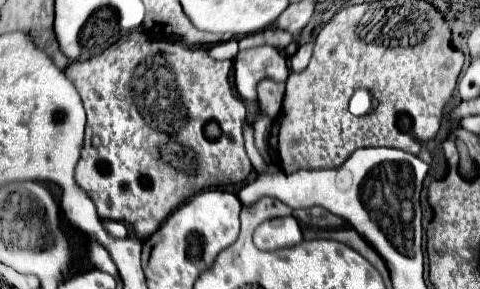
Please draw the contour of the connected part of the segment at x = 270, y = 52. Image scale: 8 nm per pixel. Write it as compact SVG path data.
M258 46L250 48L244 52L238 52L234 60L234 80L236 80L236 90L244 96L246 100L258 100L256 84L262 78L270 78L274 82L286 82L288 80L288 66L286 58L272 46Z

